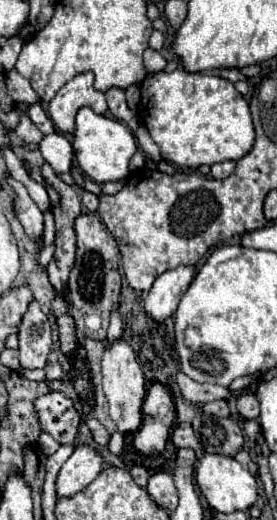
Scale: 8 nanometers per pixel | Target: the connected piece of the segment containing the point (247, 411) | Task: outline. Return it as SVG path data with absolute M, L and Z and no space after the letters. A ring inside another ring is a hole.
M242 395L238 397L238 403L236 403L236 409L242 417L246 419L258 419L260 415L260 407L258 407L258 399L254 395Z

